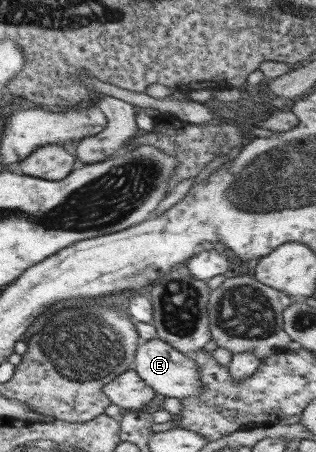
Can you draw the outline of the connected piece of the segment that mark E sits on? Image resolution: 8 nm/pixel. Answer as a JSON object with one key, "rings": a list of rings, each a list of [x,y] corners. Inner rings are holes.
{"rings":[[[158,338],[140,342],[136,347],[132,368],[136,374],[155,393],[168,398],[188,398],[198,396],[202,390],[202,381],[198,373],[198,365],[188,359],[184,353],[178,352],[169,344]]]}

